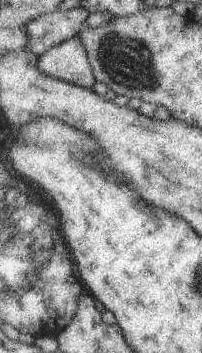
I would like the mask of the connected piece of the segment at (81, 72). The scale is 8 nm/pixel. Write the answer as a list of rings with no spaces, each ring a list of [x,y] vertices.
[[[79,35],[47,50],[39,58],[39,67],[47,75],[89,89],[97,81],[89,54]]]

